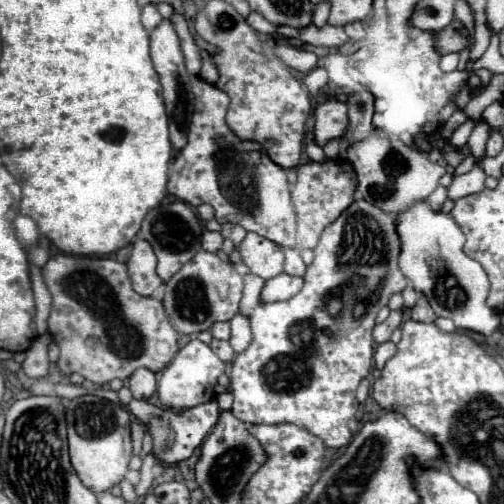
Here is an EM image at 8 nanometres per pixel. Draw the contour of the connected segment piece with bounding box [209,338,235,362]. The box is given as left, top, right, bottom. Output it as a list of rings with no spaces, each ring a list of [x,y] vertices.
[[[211,340],[211,350],[223,360],[223,362],[229,362],[233,356],[235,356],[235,352],[233,352],[233,348],[231,348],[231,344],[229,342],[225,342],[225,340]]]

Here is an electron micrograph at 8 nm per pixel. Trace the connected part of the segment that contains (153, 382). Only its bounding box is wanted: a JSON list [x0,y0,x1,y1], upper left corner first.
[129,368,157,400]

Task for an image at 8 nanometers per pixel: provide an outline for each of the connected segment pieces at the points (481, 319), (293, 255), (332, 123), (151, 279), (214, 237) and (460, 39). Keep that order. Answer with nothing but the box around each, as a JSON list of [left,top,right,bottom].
[[397,202,499,336],[285,250,305,276],[315,96,347,146],[127,240,163,296],[201,232,223,252],[435,20,469,56]]

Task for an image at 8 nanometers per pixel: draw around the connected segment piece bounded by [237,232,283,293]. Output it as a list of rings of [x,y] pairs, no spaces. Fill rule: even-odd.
[[[249,232],[237,250],[241,252],[242,265],[257,274],[257,293],[261,293],[264,280],[283,272],[283,248],[255,232]]]

